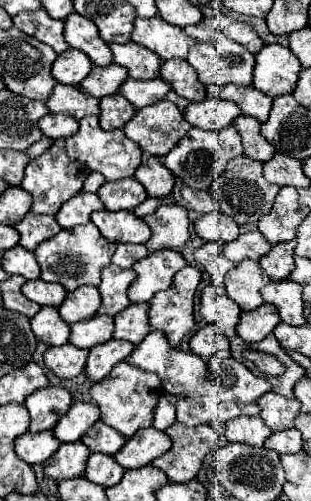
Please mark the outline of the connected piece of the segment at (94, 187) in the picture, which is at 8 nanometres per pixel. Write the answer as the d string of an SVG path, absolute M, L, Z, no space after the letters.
M92 172L92 174L88 174L88 178L84 180L84 190L86 190L86 192L98 192L98 188L100 188L104 182L106 182L106 180L104 180L102 174Z

